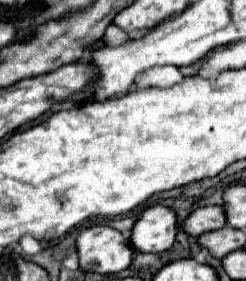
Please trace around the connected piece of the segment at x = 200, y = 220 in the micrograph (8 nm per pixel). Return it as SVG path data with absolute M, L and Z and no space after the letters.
M202 206L196 208L184 222L182 222L182 230L196 238L198 234L210 232L210 230L218 230L226 226L226 216L224 216L224 208L222 206Z

